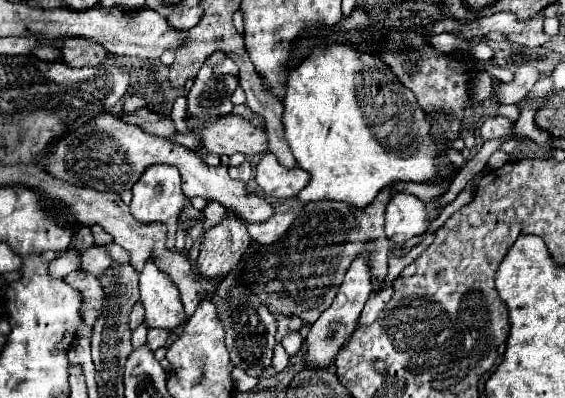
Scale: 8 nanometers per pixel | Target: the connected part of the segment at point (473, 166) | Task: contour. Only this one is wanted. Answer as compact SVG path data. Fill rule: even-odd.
M486 141L484 145L482 145L482 149L464 165L464 169L456 175L456 179L452 181L452 185L450 185L450 189L448 189L448 193L440 199L440 205L438 205L438 213L446 207L446 205L450 205L456 197L458 197L458 193L462 193L464 191L464 187L468 185L468 181L476 175L476 173L480 173L482 169L484 169L484 165L486 165L486 161L488 161L488 157L498 149L502 145L502 141Z

